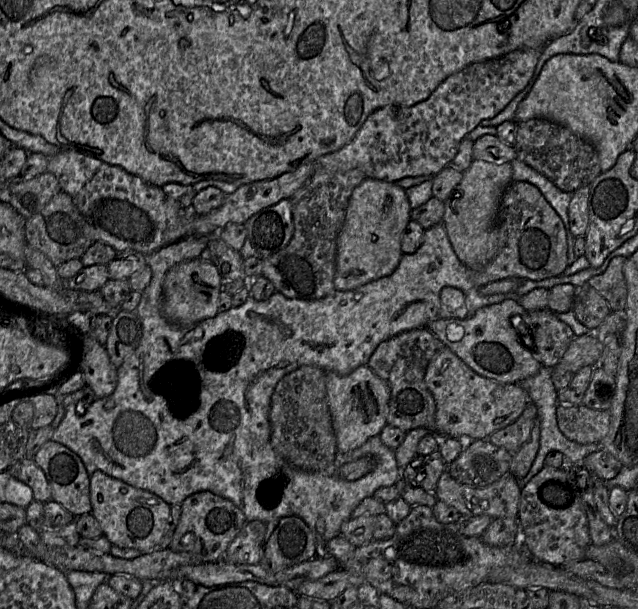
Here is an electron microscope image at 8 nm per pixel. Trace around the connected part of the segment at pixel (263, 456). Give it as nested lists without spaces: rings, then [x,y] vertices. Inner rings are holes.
[[[439,223],[425,230],[423,242],[415,252],[408,254],[403,253],[399,265],[391,274],[371,281],[356,289],[348,291],[334,290],[326,297],[318,300],[288,298],[279,291],[276,291],[272,296],[270,296],[270,298],[264,301],[257,301],[253,297],[248,296],[246,302],[241,306],[232,306],[229,310],[219,312],[213,318],[205,319],[192,326],[183,327],[172,324],[163,316],[161,311],[165,275],[175,265],[184,261],[199,258],[201,252],[207,248],[211,237],[212,236],[189,236],[175,243],[164,246],[150,256],[147,256],[146,265],[152,271],[152,278],[149,285],[141,293],[141,300],[135,310],[142,325],[142,336],[139,345],[131,355],[125,358],[122,365],[117,368],[117,386],[114,392],[107,397],[95,399],[86,407],[83,415],[77,414],[76,405],[69,405],[66,407],[65,414],[57,428],[54,430],[51,440],[64,445],[77,454],[82,460],[89,476],[91,476],[94,471],[100,470],[108,476],[121,480],[130,486],[149,491],[159,496],[169,505],[180,505],[185,498],[196,492],[210,491],[233,502],[244,513],[247,522],[260,520],[267,523],[278,517],[292,515],[298,516],[308,525],[314,534],[315,539],[319,543],[321,550],[322,545],[326,542],[340,536],[341,525],[351,519],[352,512],[359,503],[365,498],[372,497],[377,489],[394,485],[402,477],[402,469],[400,469],[397,464],[395,450],[385,446],[379,435],[369,438],[363,445],[353,451],[348,453],[339,453],[337,451],[336,453],[337,470],[344,463],[352,462],[365,456],[372,456],[375,458],[377,463],[375,469],[357,480],[345,481],[340,479],[336,473],[332,475],[309,473],[289,465],[278,455],[270,443],[270,402],[272,393],[278,381],[286,374],[305,365],[315,366],[326,372],[335,372],[339,375],[347,375],[359,366],[367,365],[371,355],[381,342],[408,330],[426,328],[429,322],[440,319],[440,292],[445,286],[452,286],[464,292],[468,308],[468,316],[473,315],[478,309],[484,306],[497,304],[507,299],[519,302],[519,297],[517,296],[516,291],[498,293],[489,296],[482,295],[479,292],[479,287],[477,287],[472,280],[472,270],[459,260],[451,245],[444,224]]]

